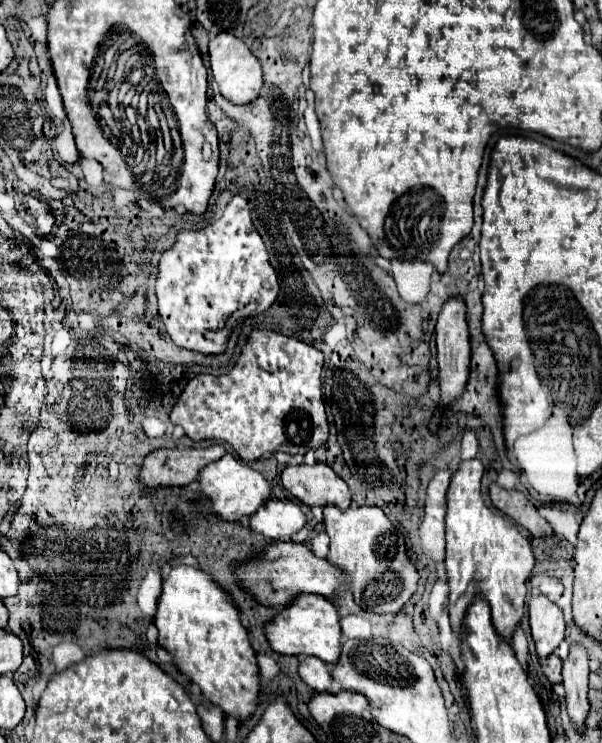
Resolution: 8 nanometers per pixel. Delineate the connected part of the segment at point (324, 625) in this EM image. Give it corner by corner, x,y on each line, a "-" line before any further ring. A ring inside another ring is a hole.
296,596
288,608
282,608
270,622
264,624
264,632
266,640
272,644
272,650
278,650
280,654
316,656
328,664
334,664
342,652
342,630
338,618
336,604
324,600
324,596

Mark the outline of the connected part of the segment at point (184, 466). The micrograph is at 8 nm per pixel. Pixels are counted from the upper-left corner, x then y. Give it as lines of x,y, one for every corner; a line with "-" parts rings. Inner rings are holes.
214,444
206,448
162,448
144,458
140,480
146,488
160,486
188,486
196,480
202,466
220,460
226,454
224,446

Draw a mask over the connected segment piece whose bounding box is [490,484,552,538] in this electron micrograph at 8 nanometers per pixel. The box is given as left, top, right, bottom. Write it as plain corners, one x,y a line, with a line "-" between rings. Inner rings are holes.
498,484
490,486
490,500
492,504
510,516
514,522
524,526
532,536
542,538
542,536
552,536
550,524
538,514
534,504
518,490
504,490

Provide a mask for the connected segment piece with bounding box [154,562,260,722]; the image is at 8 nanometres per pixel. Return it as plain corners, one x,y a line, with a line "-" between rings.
184,562
172,564
170,576
162,584
154,624
160,632
158,644
172,656
178,670
200,686
202,694
214,706
226,716
234,716
238,722
248,720
256,712
260,692
256,654
238,610
228,602
214,580

